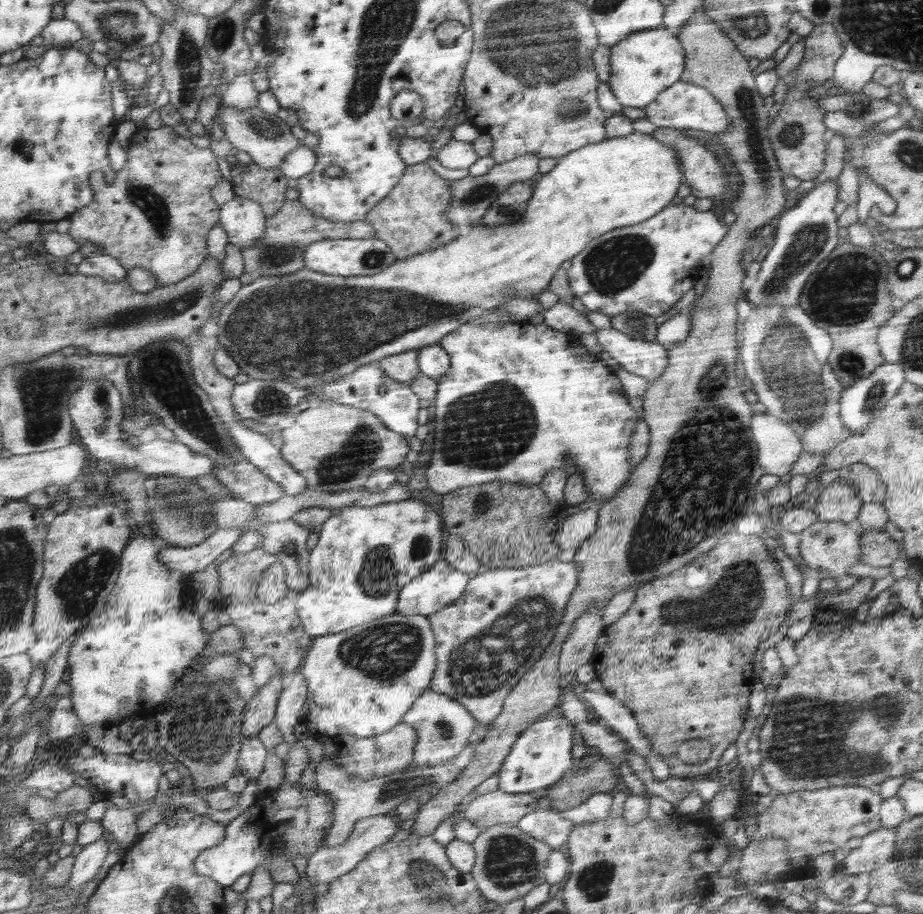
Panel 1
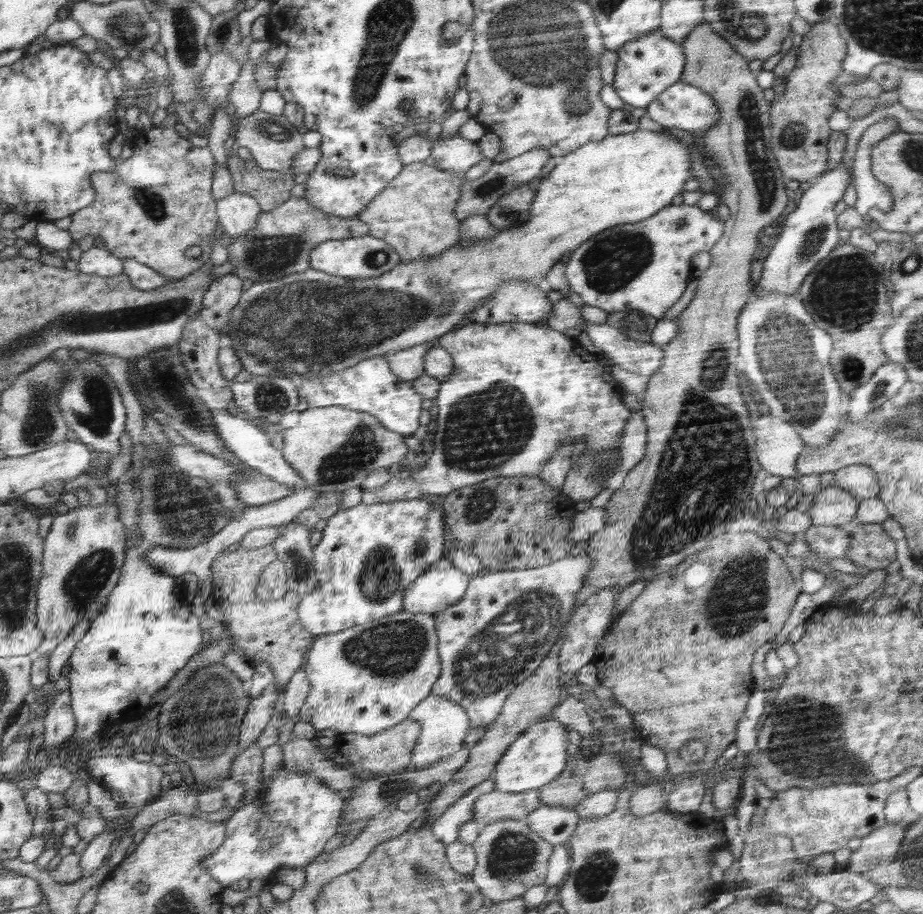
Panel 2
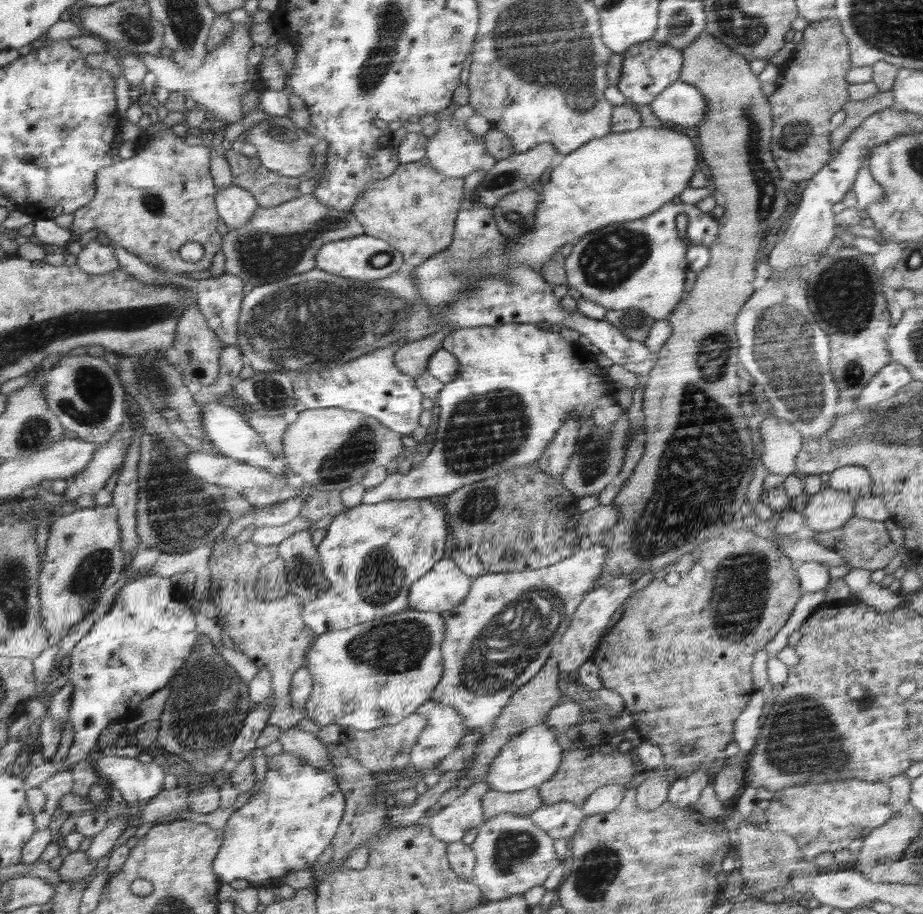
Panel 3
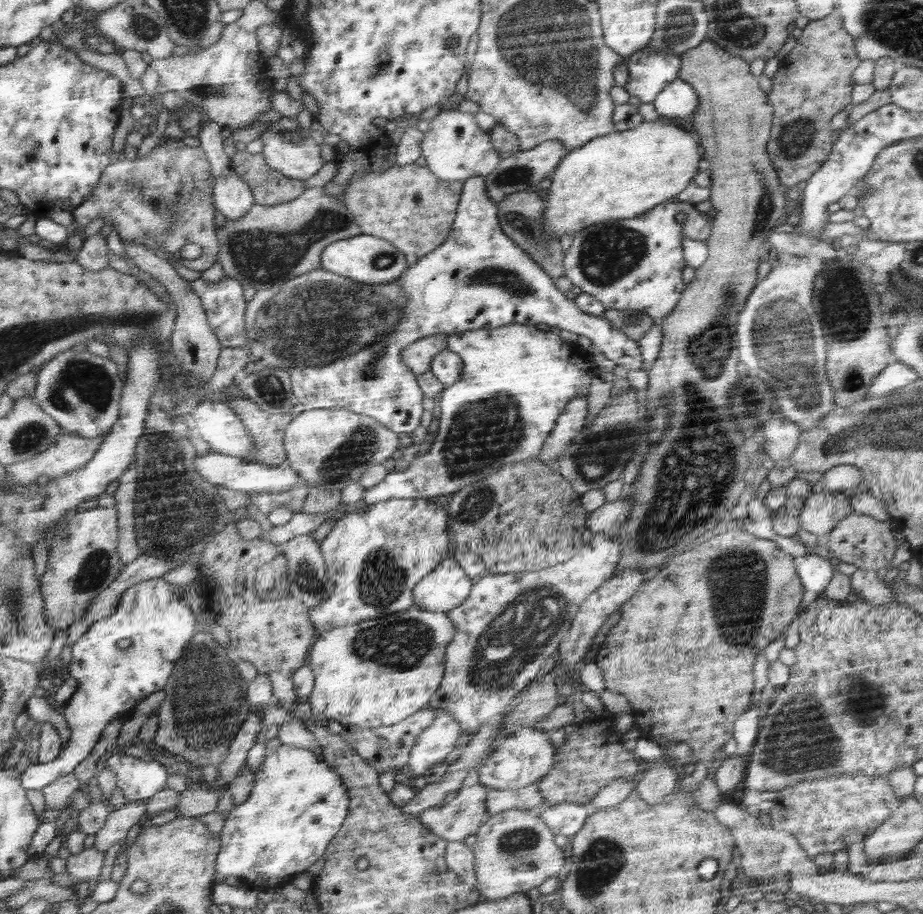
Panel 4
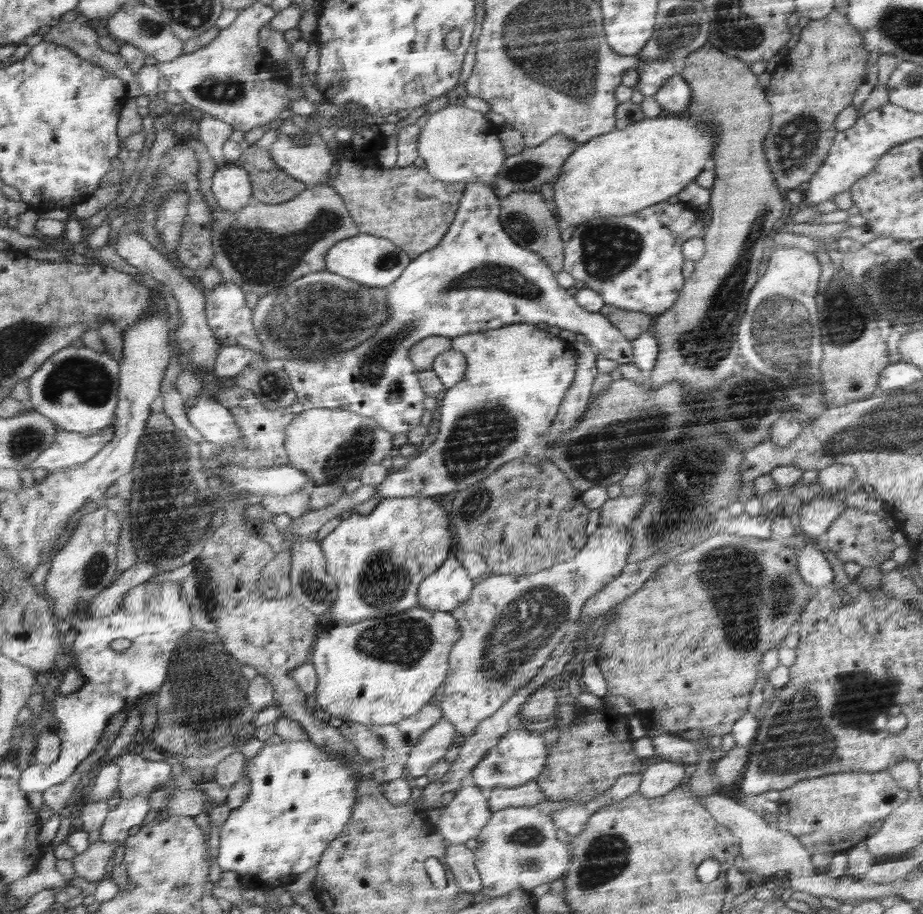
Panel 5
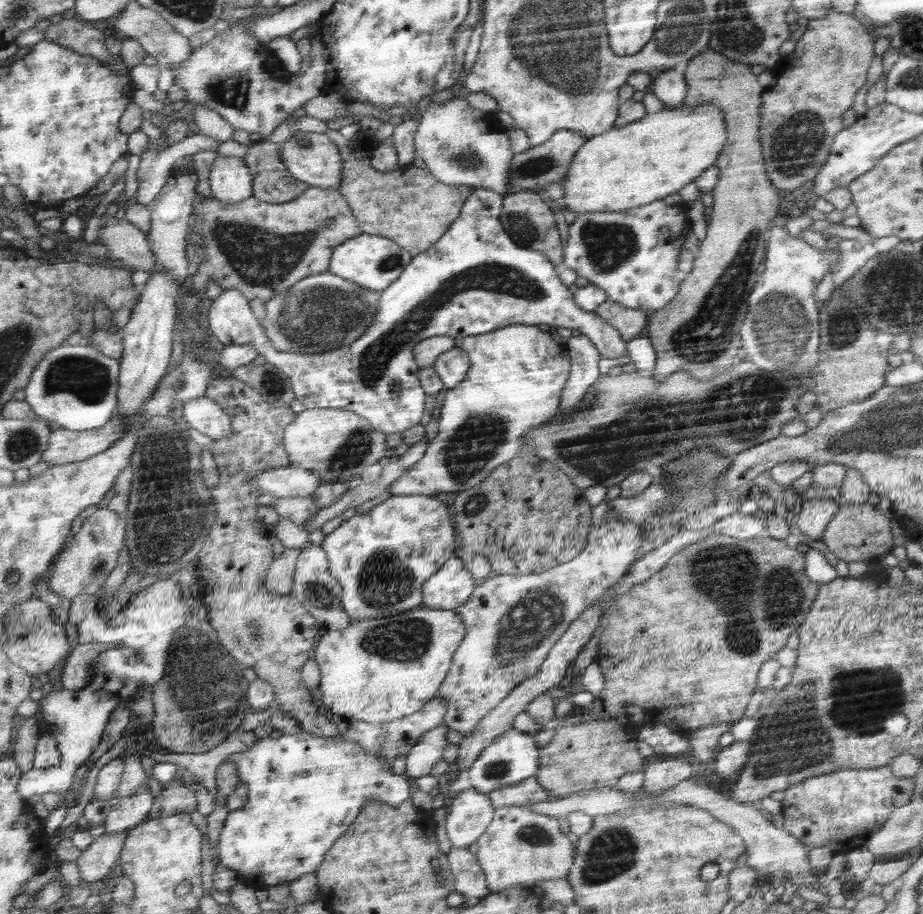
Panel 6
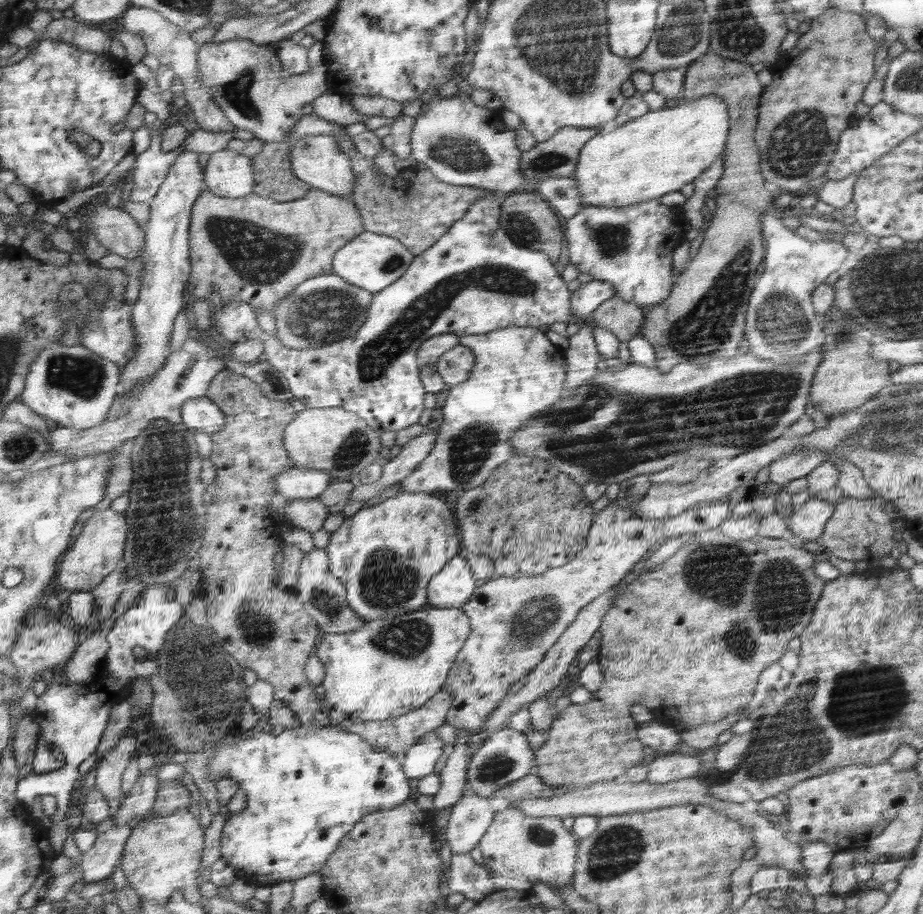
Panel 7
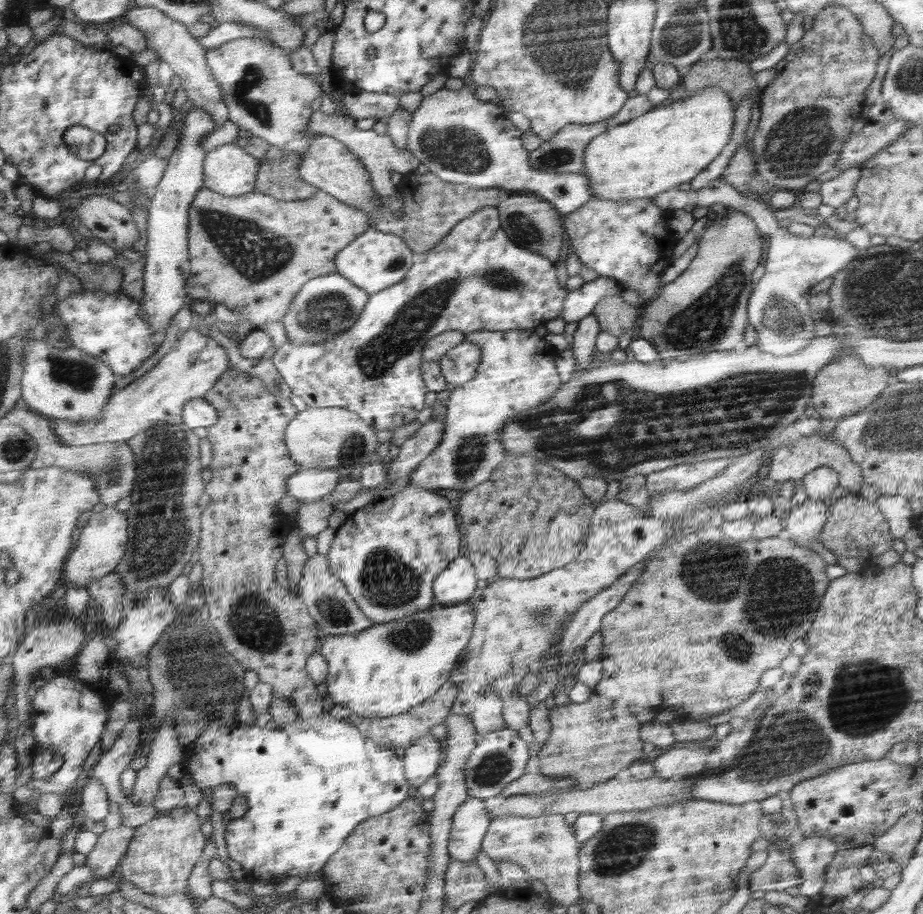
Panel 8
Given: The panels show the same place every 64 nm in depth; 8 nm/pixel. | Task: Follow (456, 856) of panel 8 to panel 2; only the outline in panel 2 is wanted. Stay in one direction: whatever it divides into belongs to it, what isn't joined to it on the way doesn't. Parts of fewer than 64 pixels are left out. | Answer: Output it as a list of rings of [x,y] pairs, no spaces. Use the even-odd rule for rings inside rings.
[[[490,779],[474,785],[474,788],[471,788],[460,800],[445,810],[440,818],[429,825],[429,830],[440,842],[445,842],[448,845],[456,842],[461,826],[473,819],[473,802],[480,795],[493,790],[495,790],[495,784]]]

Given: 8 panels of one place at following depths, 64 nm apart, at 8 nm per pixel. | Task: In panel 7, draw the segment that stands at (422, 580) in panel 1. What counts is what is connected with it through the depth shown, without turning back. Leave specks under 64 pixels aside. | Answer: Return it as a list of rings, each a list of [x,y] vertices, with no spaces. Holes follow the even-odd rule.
[[[462,557],[451,560],[428,586],[427,602],[431,607],[460,609],[477,588],[468,561]]]

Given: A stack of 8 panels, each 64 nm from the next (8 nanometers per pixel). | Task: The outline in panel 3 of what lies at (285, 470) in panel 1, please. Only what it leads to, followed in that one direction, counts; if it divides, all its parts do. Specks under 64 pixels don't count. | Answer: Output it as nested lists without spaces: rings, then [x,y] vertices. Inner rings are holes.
[[[212,403],[204,407],[203,415],[205,416],[205,429],[207,430],[206,438],[214,444],[213,451],[235,458],[240,462],[246,462],[252,466],[259,466],[268,472],[273,472],[273,474],[283,472],[285,467],[288,469],[283,455],[273,455],[268,450],[267,444],[261,440],[260,433],[254,430],[254,427],[251,427],[234,408],[221,403]]]

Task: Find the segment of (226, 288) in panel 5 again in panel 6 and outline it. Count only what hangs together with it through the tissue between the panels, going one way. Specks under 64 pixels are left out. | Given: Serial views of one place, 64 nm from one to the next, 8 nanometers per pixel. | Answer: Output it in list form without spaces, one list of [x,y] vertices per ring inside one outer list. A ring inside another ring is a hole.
[[[473,187],[470,196],[466,198],[464,206],[462,206],[462,212],[460,216],[456,217],[456,220],[448,227],[448,230],[437,240],[428,250],[425,250],[422,254],[414,256],[414,260],[406,266],[402,272],[402,276],[398,280],[394,281],[389,287],[381,291],[381,297],[379,298],[378,310],[375,313],[374,324],[368,326],[365,329],[363,336],[352,342],[352,345],[342,345],[340,349],[334,349],[328,351],[328,353],[314,353],[314,354],[300,354],[300,353],[282,353],[276,351],[272,347],[272,343],[268,340],[264,329],[260,326],[256,316],[254,316],[253,310],[250,308],[249,300],[236,289],[225,290],[207,310],[207,320],[210,330],[215,334],[219,340],[226,346],[228,345],[252,345],[258,355],[264,356],[268,363],[275,364],[284,374],[288,375],[291,379],[292,390],[294,390],[295,398],[298,398],[304,408],[342,408],[347,411],[355,412],[358,416],[365,418],[372,425],[374,430],[383,432],[386,434],[392,434],[393,432],[404,432],[405,430],[412,429],[414,426],[418,426],[421,421],[422,415],[424,414],[425,408],[424,401],[427,391],[423,389],[422,383],[419,381],[418,373],[419,366],[415,363],[414,349],[421,341],[426,341],[427,338],[435,336],[446,335],[451,336],[454,339],[464,338],[466,336],[474,336],[484,333],[491,333],[496,329],[503,329],[510,325],[536,325],[548,324],[553,329],[556,327],[570,328],[574,330],[580,330],[581,334],[585,334],[592,344],[597,349],[597,352],[601,354],[602,358],[620,358],[620,356],[626,356],[629,354],[627,351],[627,342],[624,342],[624,338],[621,337],[616,327],[613,327],[610,323],[606,322],[603,318],[600,318],[595,312],[589,313],[582,307],[578,306],[575,302],[574,294],[570,292],[568,286],[564,285],[558,278],[555,265],[542,251],[532,250],[528,247],[521,247],[511,238],[511,235],[504,230],[503,223],[500,222],[503,211],[503,198],[504,195],[500,192],[490,190],[486,187]]]

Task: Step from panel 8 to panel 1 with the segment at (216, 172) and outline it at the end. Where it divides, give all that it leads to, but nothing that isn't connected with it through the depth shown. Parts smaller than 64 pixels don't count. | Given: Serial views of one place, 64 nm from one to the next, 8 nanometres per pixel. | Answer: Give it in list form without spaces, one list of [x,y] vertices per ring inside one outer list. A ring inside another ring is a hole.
[[[236,196],[236,199],[222,206],[220,224],[228,231],[230,240],[239,248],[253,244],[265,232],[263,208],[258,202]]]

